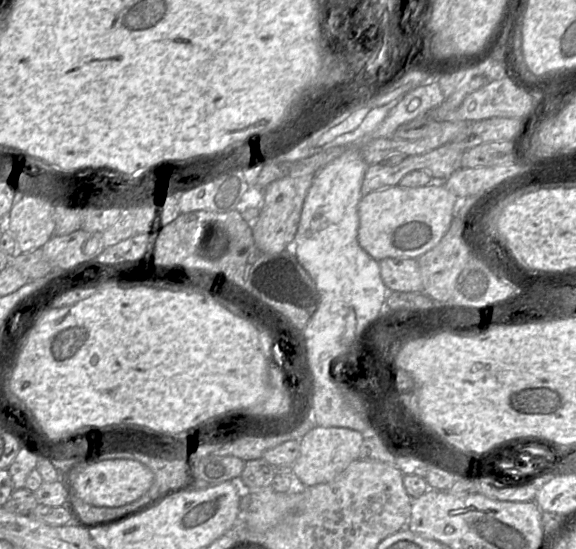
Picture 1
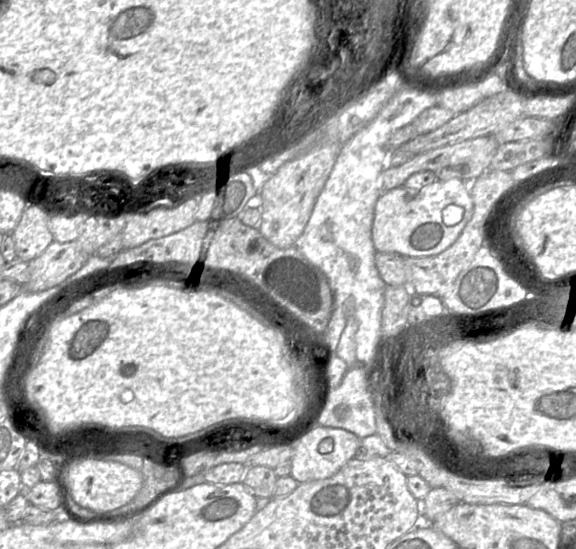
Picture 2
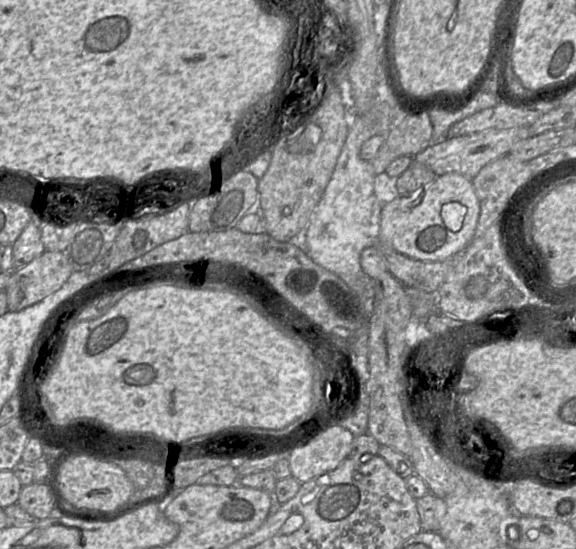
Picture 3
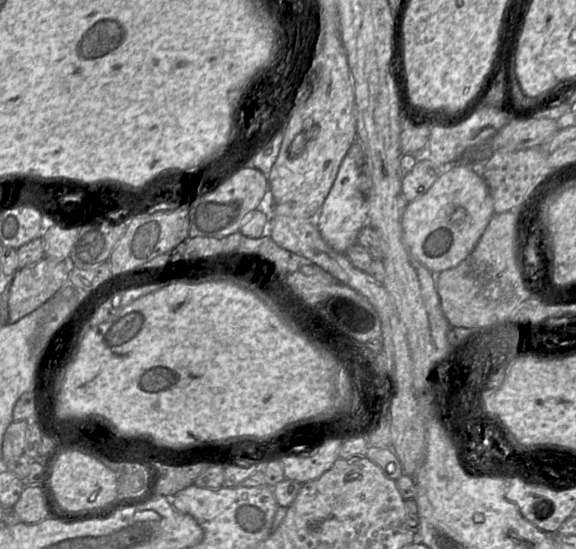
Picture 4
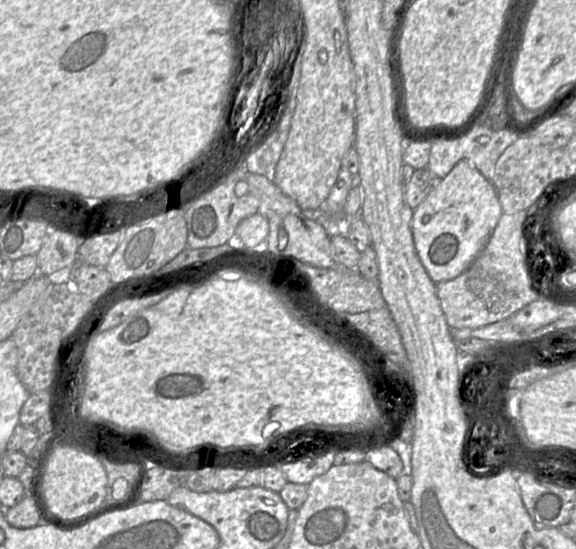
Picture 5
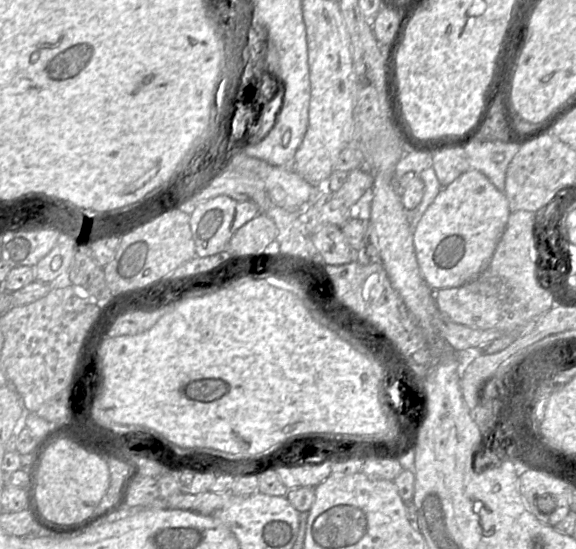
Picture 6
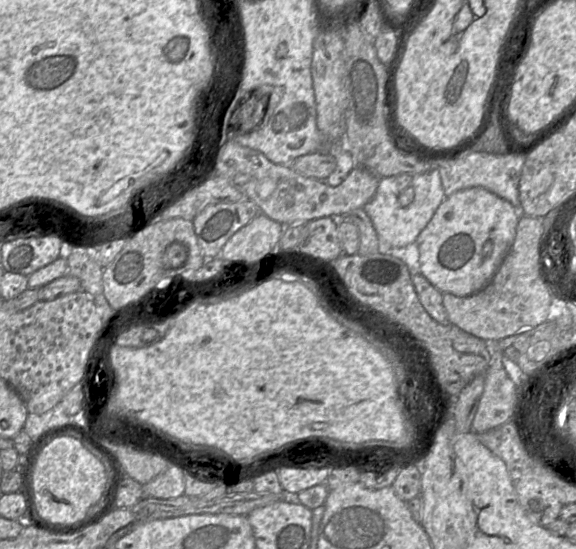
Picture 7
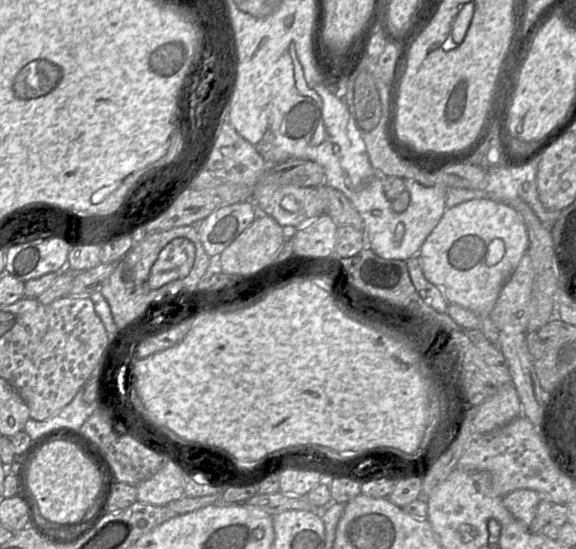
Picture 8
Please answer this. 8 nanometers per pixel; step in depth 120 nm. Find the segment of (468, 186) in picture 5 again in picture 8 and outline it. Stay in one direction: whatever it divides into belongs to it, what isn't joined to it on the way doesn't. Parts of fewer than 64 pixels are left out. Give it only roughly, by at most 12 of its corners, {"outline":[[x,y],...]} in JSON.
{"outline":[[513,207],[446,209],[422,244],[424,276],[447,305],[490,313],[528,247]]}

